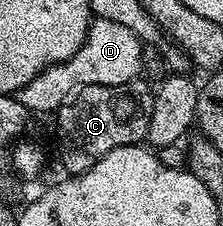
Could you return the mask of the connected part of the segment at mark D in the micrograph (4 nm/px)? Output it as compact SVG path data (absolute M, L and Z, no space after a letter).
M96 17L93 22L86 29L84 41L72 58L44 69L20 89L20 100L33 114L55 114L65 95L80 85L127 85L135 82L146 52L140 38L130 31L130 27L122 27L122 23L114 23L105 17Z

